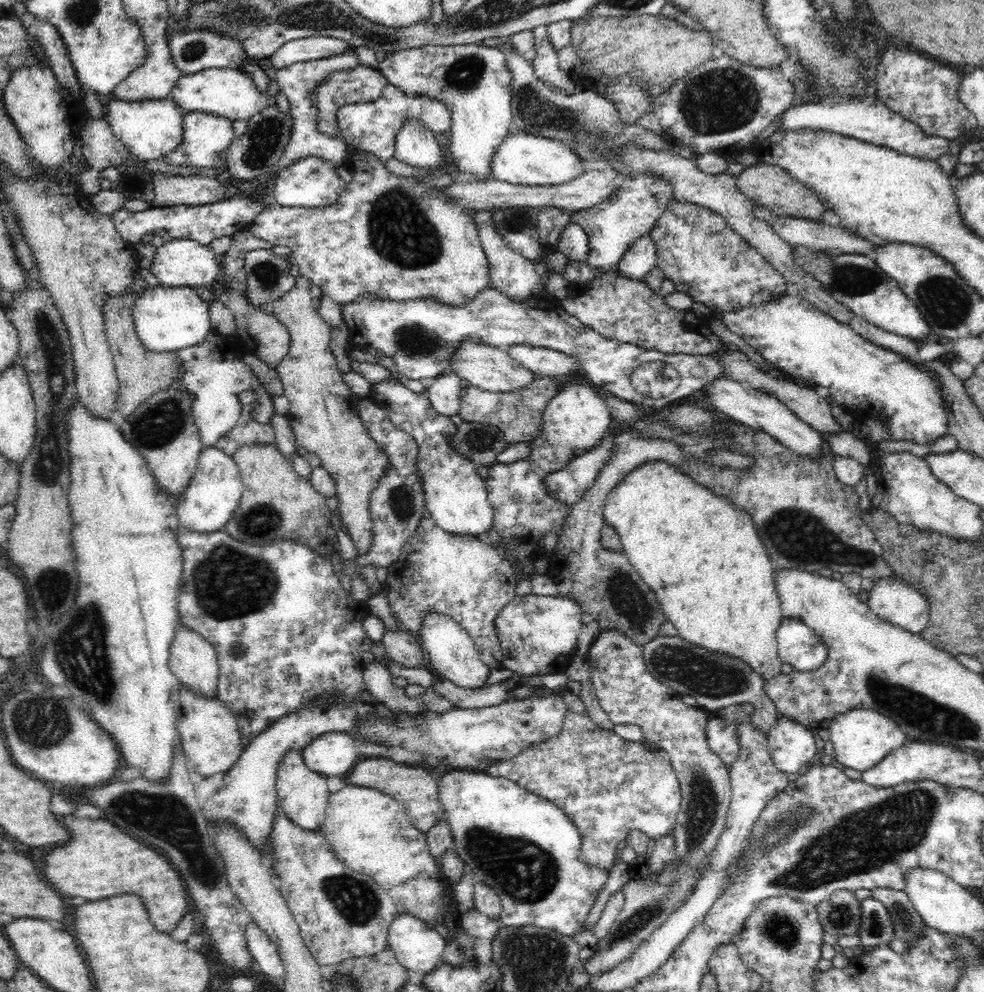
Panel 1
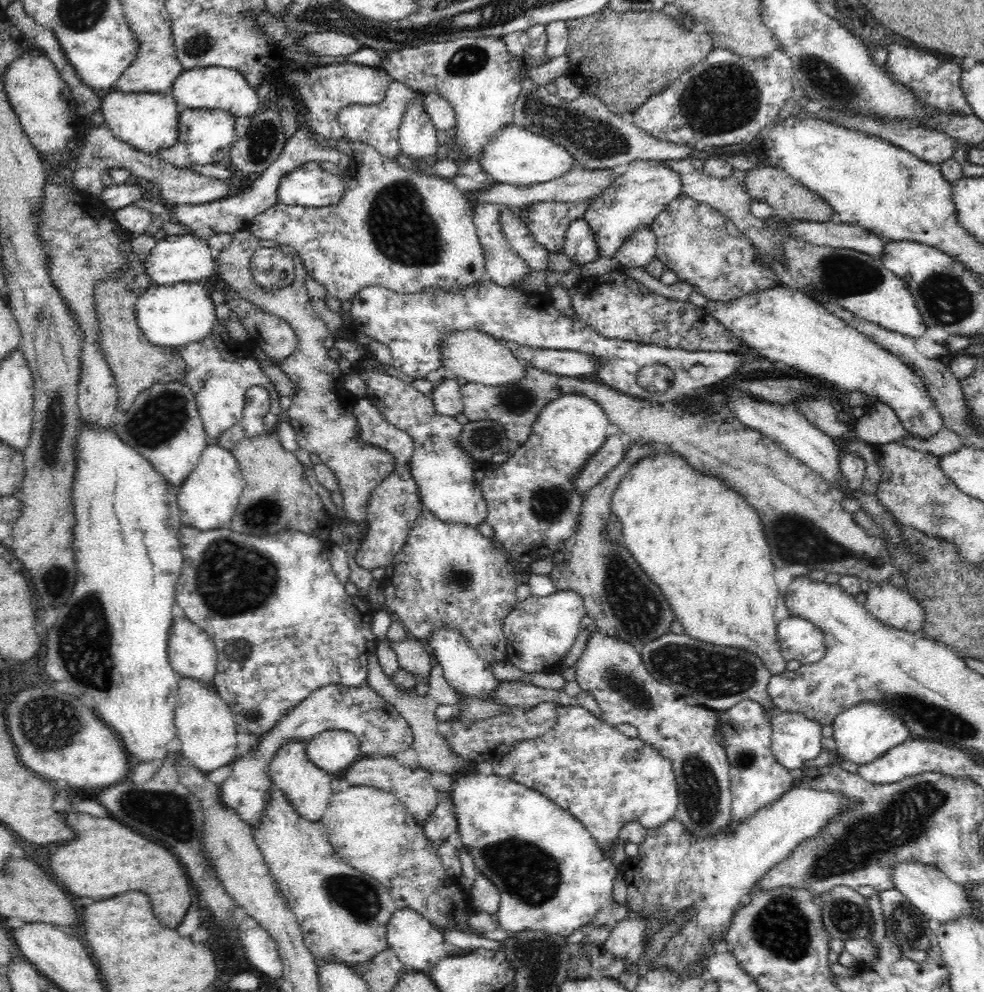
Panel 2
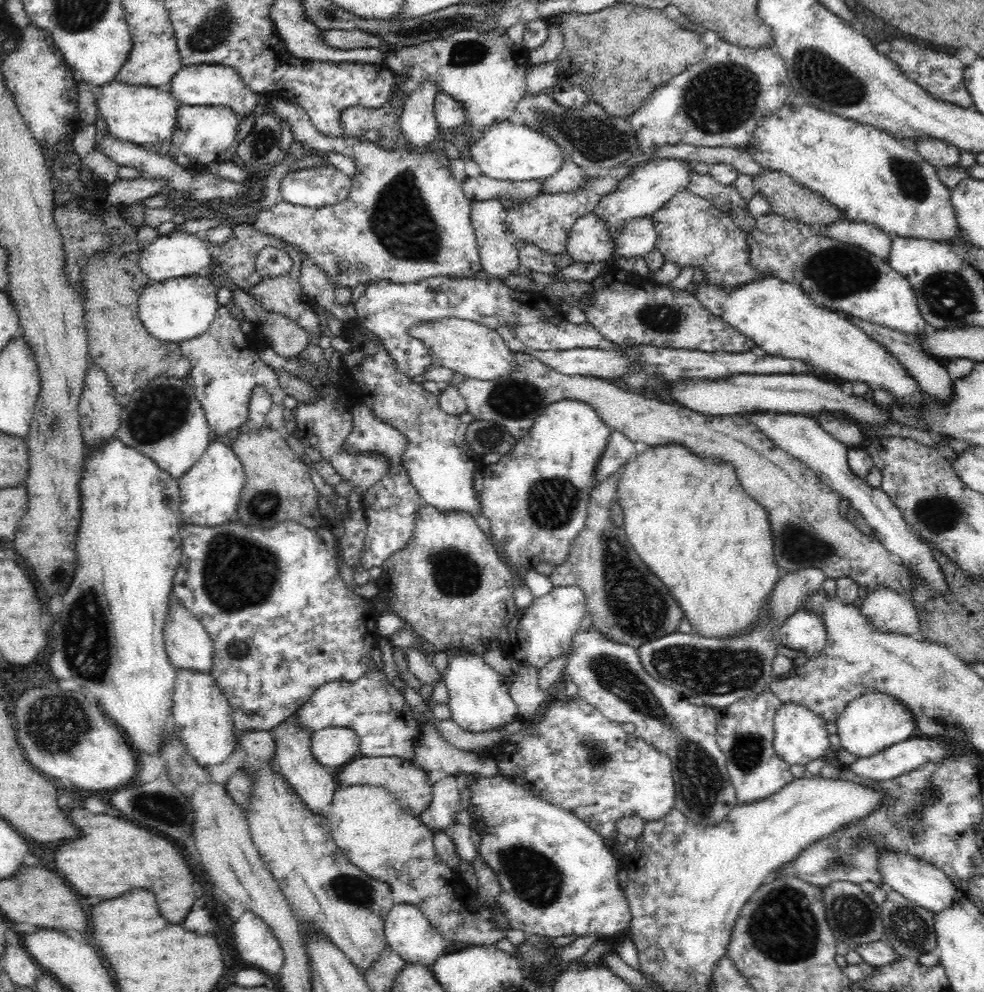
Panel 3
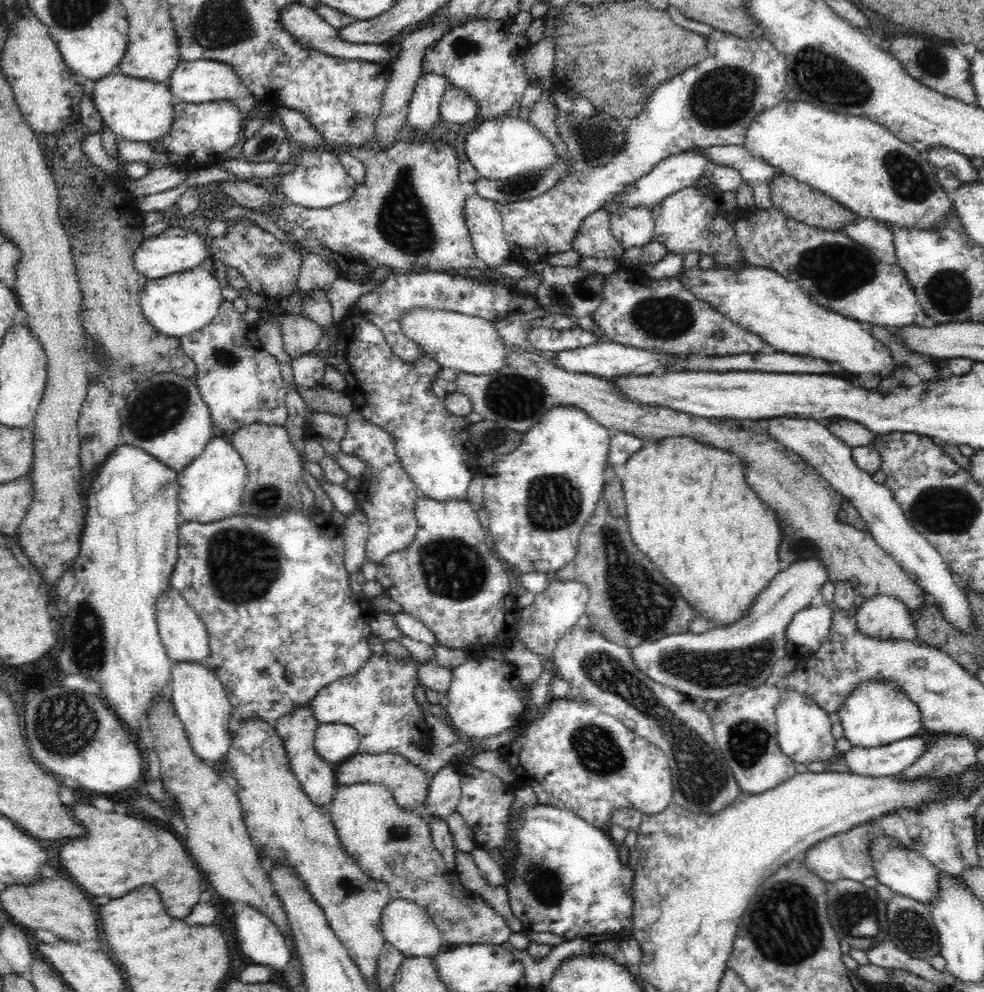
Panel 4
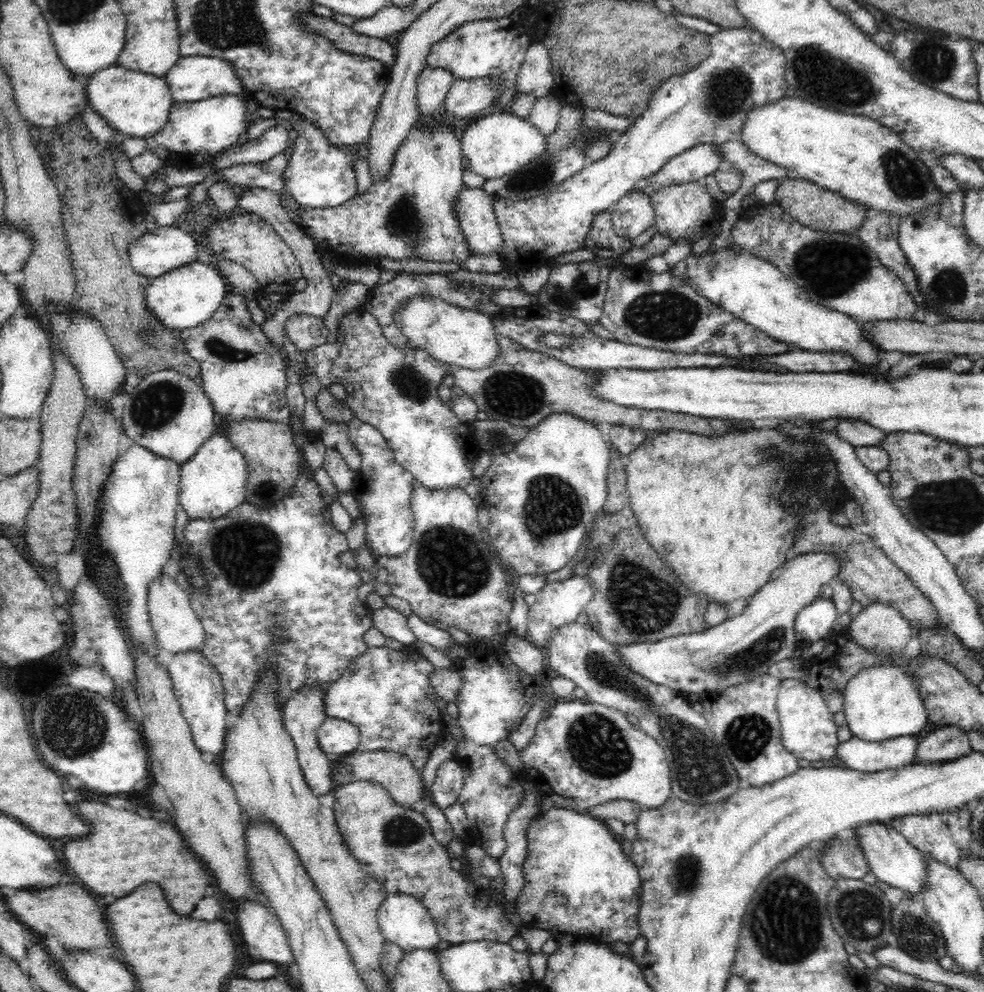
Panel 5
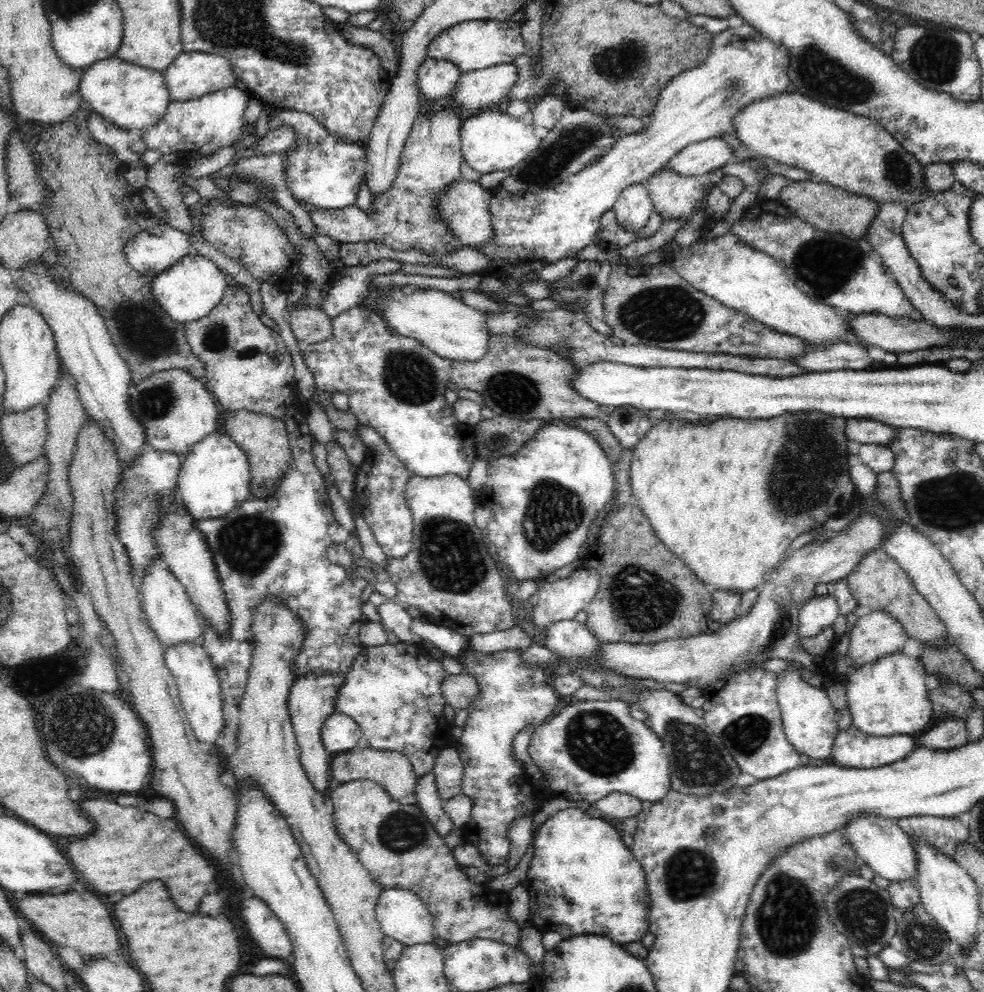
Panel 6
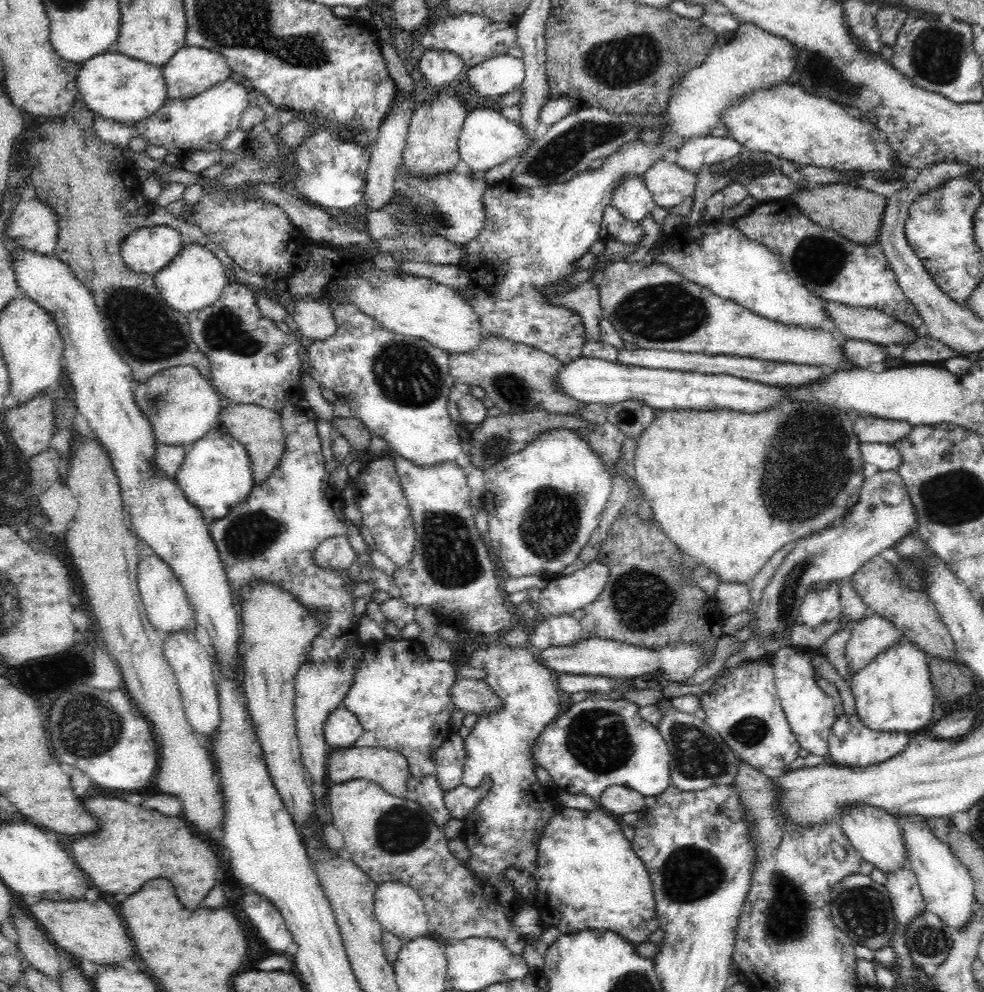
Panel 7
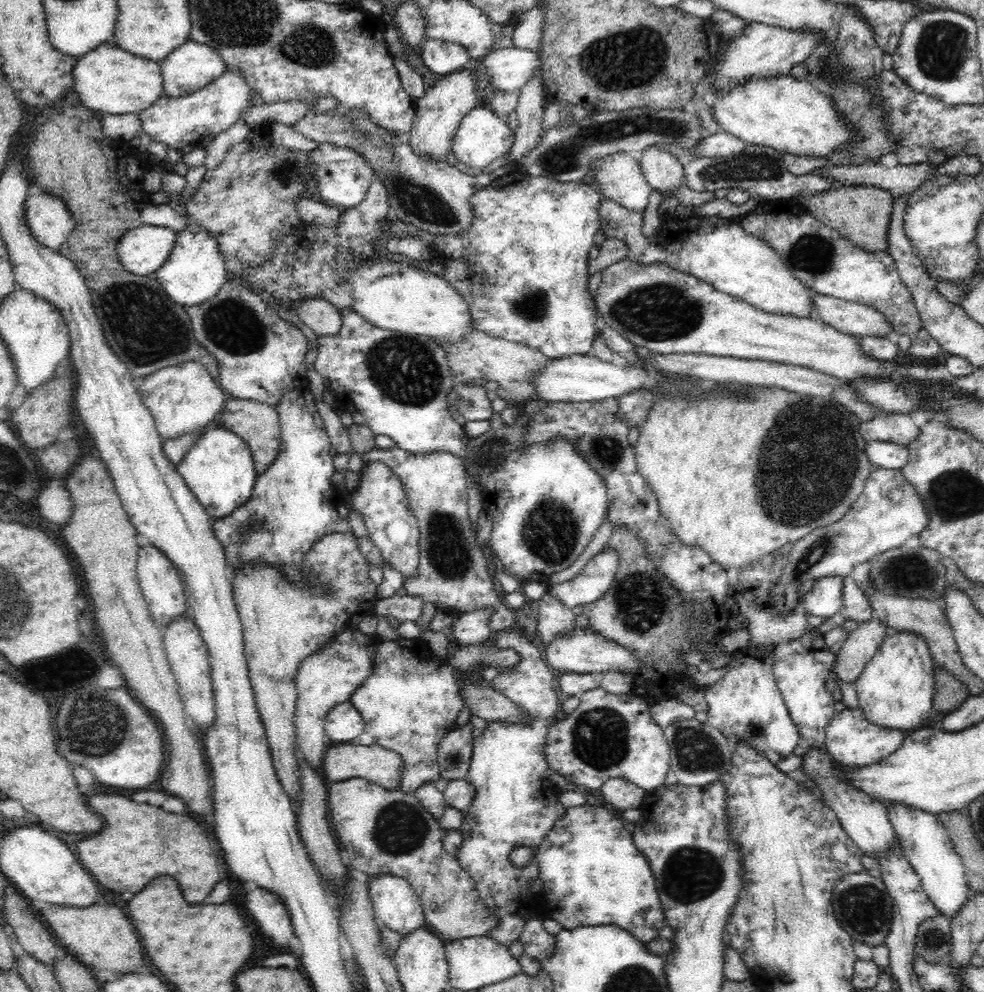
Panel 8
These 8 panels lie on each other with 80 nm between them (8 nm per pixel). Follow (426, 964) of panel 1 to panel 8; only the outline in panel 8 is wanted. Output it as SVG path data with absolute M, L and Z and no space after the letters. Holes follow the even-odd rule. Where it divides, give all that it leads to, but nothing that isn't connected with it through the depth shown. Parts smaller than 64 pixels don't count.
M391 874L369 876L368 891L371 894L373 915L377 925L391 928L403 937L412 930L416 930L416 928L426 927L427 922L420 897L406 879Z

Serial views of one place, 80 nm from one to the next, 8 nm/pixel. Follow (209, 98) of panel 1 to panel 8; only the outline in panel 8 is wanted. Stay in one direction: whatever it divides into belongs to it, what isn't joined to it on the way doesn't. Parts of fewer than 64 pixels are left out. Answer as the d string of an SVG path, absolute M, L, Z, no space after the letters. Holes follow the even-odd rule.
M190 40L160 64L164 96L171 98L195 94L228 70L214 48Z

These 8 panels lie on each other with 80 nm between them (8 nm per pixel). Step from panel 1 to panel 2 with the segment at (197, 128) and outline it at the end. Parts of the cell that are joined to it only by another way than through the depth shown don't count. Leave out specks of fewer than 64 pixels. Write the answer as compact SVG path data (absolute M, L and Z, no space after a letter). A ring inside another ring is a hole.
M186 108L180 112L176 144L170 148L160 148L155 154L178 169L190 168L192 165L218 165L223 160L222 153L230 152L234 144L234 119L235 116L223 110Z

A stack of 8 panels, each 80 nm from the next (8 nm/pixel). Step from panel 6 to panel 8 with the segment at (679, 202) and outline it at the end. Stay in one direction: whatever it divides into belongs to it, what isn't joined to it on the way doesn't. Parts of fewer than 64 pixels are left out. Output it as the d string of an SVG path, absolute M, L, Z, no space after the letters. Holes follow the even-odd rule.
M652 145L638 155L638 160L650 188L663 192L665 198L674 196L672 192L684 185L684 166L669 150Z

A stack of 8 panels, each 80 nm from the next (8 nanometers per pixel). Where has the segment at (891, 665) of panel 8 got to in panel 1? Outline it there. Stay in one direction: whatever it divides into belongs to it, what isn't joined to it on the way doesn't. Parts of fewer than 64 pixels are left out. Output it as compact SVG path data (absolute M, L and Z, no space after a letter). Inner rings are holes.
M854 708L844 714L835 716L829 723L829 740L832 741L835 758L834 763L841 768L854 768L854 770L868 770L878 764L884 756L888 756L892 750L900 748L907 740L900 727L887 716L875 710L867 708Z

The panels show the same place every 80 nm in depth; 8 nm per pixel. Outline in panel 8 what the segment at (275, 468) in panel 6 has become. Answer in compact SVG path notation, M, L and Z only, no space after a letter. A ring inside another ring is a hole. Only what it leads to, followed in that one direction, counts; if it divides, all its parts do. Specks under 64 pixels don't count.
M228 398L218 416L219 425L226 430L236 433L250 449L257 476L264 474L276 460L280 452L281 430L279 427L279 414L275 407L252 400Z

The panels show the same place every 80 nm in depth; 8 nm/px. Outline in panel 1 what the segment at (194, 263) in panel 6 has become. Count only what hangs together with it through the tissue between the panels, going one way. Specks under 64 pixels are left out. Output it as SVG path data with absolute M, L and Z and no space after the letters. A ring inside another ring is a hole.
M188 286L163 287L146 290L133 307L136 334L150 352L178 351L200 344L213 330L210 325L210 304L198 288Z

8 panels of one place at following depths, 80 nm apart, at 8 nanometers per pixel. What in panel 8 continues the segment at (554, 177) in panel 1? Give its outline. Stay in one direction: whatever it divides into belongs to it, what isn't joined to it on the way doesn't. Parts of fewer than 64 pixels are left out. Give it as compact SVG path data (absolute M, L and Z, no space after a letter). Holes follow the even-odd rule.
M474 108L460 122L452 140L452 152L458 161L473 169L484 169L494 160L505 156L515 141L513 129L502 117L488 108Z

